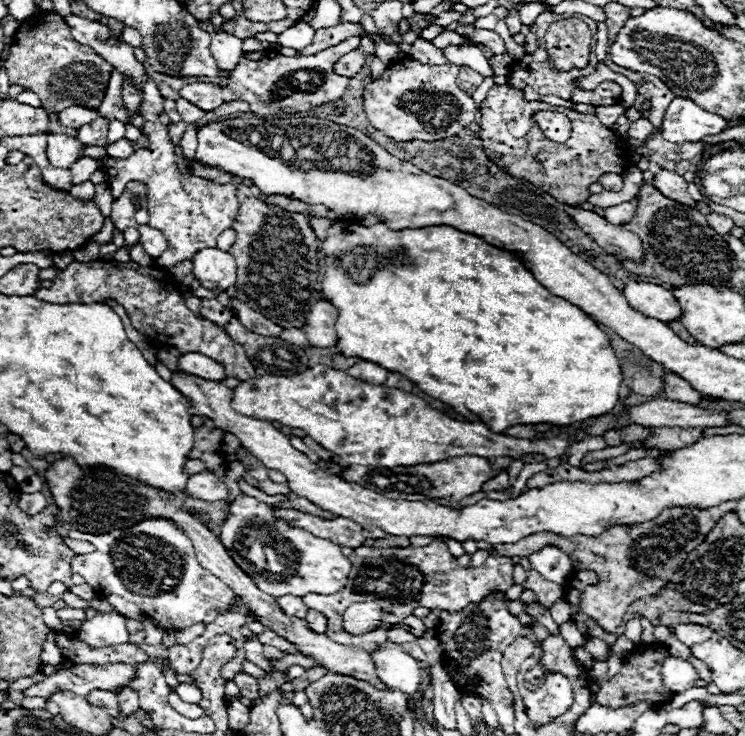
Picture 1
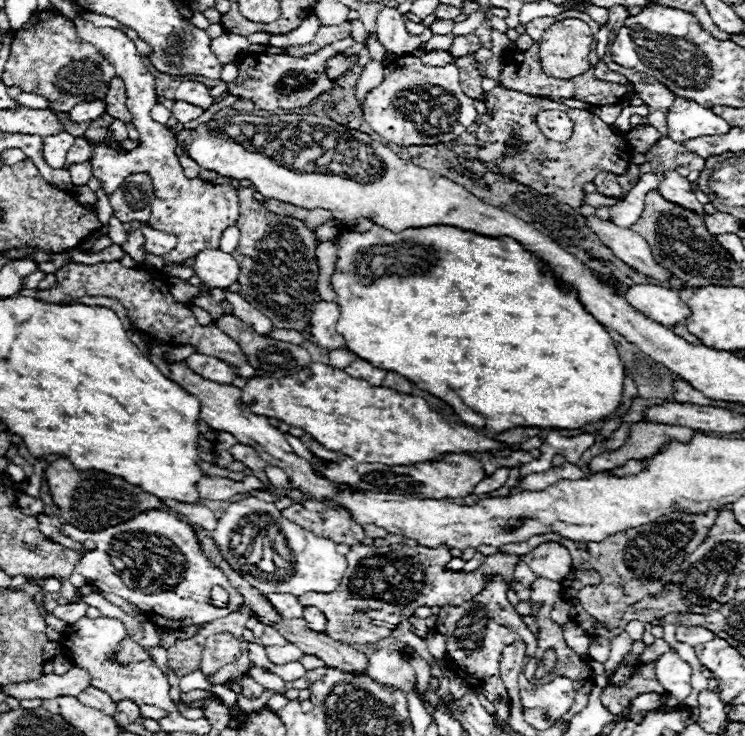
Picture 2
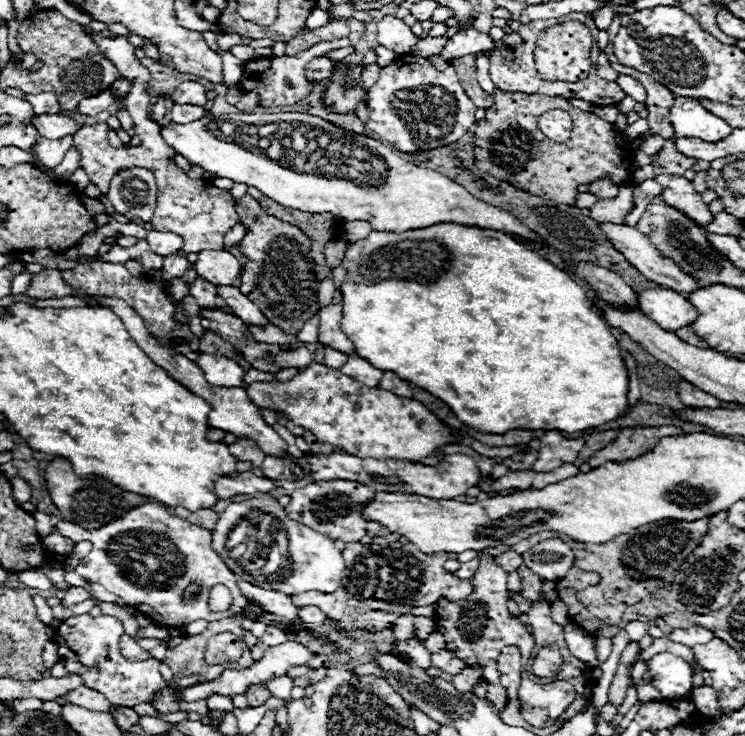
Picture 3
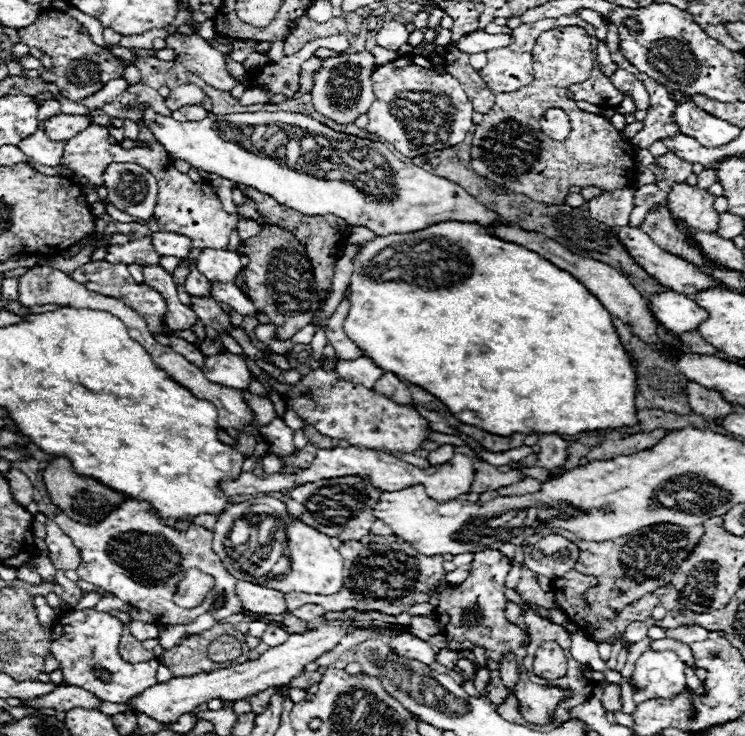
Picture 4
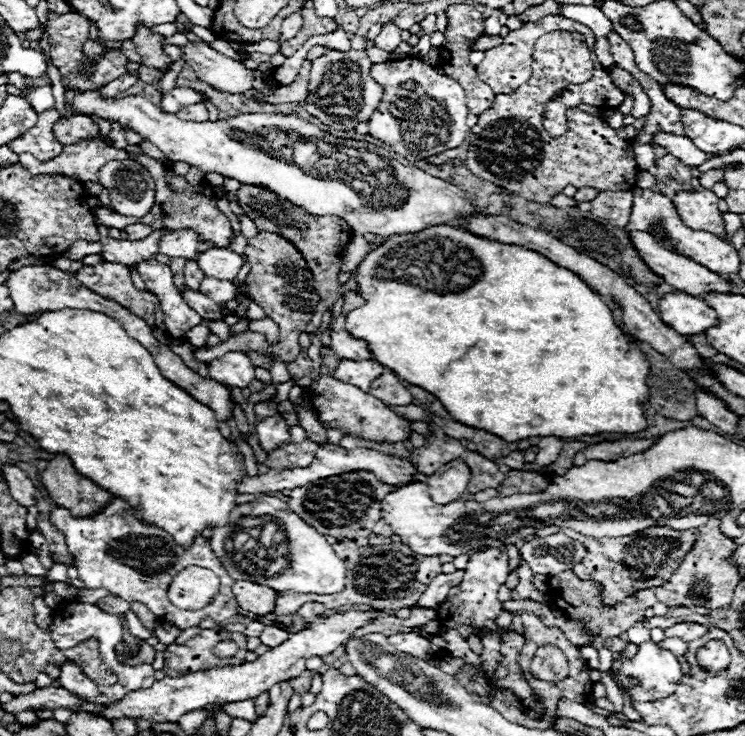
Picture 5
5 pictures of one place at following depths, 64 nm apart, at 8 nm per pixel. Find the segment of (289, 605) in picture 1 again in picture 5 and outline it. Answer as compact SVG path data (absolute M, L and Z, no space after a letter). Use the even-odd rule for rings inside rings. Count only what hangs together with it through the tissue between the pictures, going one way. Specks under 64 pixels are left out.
M236 580L234 582L234 596L238 598L238 612L240 614L256 614L264 616L274 612L274 602L276 602L276 590L246 582L246 580Z

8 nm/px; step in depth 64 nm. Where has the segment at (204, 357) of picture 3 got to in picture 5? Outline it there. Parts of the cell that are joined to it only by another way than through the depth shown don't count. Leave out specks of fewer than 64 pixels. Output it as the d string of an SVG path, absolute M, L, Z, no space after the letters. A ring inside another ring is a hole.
M228 352L222 358L208 362L208 374L220 384L246 388L254 380L254 364L244 352Z

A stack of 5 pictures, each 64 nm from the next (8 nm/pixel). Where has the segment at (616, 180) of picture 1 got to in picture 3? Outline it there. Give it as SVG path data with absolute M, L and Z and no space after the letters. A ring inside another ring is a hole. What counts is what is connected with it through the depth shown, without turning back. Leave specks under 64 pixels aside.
M602 178L590 184L590 192L596 194L598 198L616 198L620 192L620 186L616 186L610 178Z

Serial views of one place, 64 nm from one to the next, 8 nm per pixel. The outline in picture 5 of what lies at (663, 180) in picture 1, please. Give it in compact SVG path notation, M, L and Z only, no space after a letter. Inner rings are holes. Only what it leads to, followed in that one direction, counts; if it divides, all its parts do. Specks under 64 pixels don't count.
M682 190L674 196L674 208L682 222L694 230L710 230L724 238L724 220L718 210L718 198L710 190Z

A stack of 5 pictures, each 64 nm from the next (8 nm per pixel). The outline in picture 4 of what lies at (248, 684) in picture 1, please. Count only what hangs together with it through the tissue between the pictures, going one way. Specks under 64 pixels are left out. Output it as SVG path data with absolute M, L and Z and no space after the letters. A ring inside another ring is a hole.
M270 688L270 690L264 690L264 692L260 692L260 694L250 696L250 698L248 698L248 702L252 704L252 710L254 710L254 712L258 712L258 714L262 714L262 712L266 710L266 706L268 706L268 702L270 702L272 694L274 694L274 690Z

